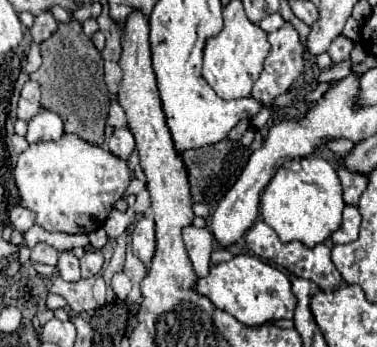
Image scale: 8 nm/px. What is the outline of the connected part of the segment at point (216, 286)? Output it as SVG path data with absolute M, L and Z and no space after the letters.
M237 255L231 261L211 265L209 275L197 281L195 291L207 295L215 307L231 313L237 321L251 327L273 319L293 319L293 309L297 305L287 275L255 255Z

